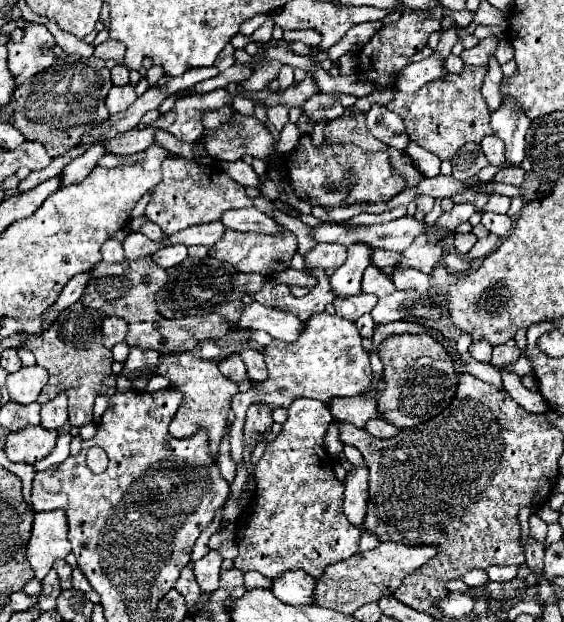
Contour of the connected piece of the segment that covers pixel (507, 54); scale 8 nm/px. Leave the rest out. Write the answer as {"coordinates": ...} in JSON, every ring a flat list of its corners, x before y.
{"coordinates":[[501,39,494,56,497,61,503,65,514,58,514,50,507,40]]}

